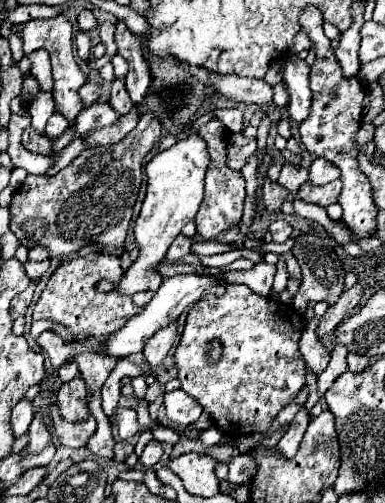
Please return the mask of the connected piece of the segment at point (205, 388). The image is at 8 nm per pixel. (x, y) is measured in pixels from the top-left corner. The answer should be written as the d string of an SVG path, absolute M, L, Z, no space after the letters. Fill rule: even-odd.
M231 283L223 297L207 293L197 301L185 323L181 343L175 351L175 367L181 381L181 389L189 393L199 405L211 413L215 425L223 435L243 437L249 433L265 433L277 413L291 403L291 399L306 385L305 363L299 353L299 339L305 329L305 317L299 315L291 305L283 305L271 297L253 293L247 285ZM217 339L221 343L221 357L209 363L209 341Z

